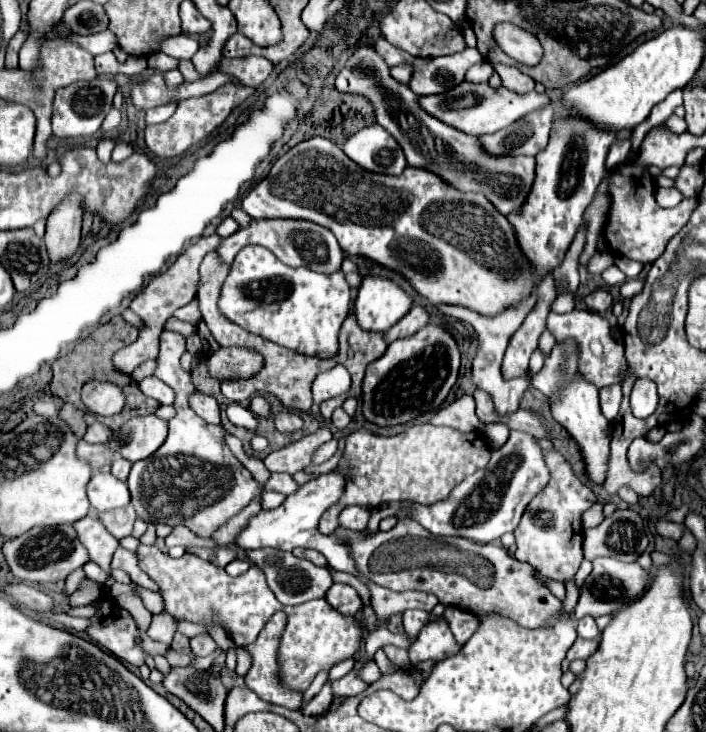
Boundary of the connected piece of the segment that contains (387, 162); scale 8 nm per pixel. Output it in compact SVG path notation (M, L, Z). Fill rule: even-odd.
M377 123L363 127L351 135L343 145L345 155L359 167L383 175L401 175L407 167L399 143Z

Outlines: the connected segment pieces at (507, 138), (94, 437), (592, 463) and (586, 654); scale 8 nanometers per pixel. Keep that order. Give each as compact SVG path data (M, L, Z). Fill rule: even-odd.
M553 105L531 111L525 119L517 119L509 127L479 137L485 151L491 155L537 155L549 143L549 133L553 125Z
M93 423L93 425L87 427L83 439L85 439L87 443L105 443L105 441L109 439L109 435L111 435L111 429L107 429L107 427L101 425L101 423Z
M579 377L577 381L565 385L565 389L559 393L557 401L551 405L553 419L571 435L571 439L577 443L583 463L585 463L585 473L587 479L595 485L603 485L605 475L607 475L607 459L609 459L609 443L611 443L611 423L603 417L599 409L599 391L595 385Z
M577 637L573 647L567 651L567 661L589 659L597 651L597 647L599 647L599 639L581 639L581 637Z

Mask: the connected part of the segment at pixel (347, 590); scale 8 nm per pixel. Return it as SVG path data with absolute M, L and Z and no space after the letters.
M345 583L331 585L325 599L333 609L337 609L343 615L357 615L357 611L363 607L359 593L351 585L345 585Z

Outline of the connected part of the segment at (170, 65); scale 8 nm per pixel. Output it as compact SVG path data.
M158 52L150 57L148 57L148 68L150 70L159 70L166 72L178 67L179 60L169 57L162 52Z

